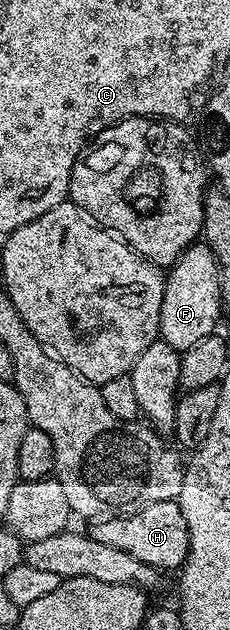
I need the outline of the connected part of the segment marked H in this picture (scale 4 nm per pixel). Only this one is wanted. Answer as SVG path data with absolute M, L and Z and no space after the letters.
M179 500L150 502L150 506L138 510L132 516L110 516L97 519L91 525L90 534L98 542L103 542L105 546L114 546L114 550L134 554L138 562L151 564L157 570L179 569L188 559L188 531L186 518L182 518Z

